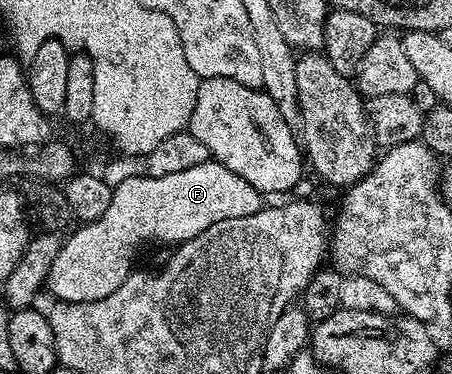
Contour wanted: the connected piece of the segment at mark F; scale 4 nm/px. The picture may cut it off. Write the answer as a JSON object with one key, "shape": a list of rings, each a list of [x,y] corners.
{"shape":[[[215,161],[194,165],[194,169],[185,169],[182,173],[170,173],[170,177],[150,177],[147,173],[130,177],[130,181],[122,181],[122,185],[112,189],[110,209],[106,209],[102,217],[77,226],[67,236],[69,239],[61,242],[58,257],[54,257],[54,265],[48,274],[47,290],[52,290],[53,300],[62,303],[98,301],[102,297],[110,297],[110,293],[114,293],[114,289],[118,289],[122,281],[132,274],[132,262],[147,243],[179,245],[198,237],[198,233],[210,229],[210,225],[218,221],[226,221],[230,217],[250,217],[250,213],[258,213],[261,206],[260,191],[254,189],[250,181],[242,181],[242,177],[230,173],[230,169]]]}

